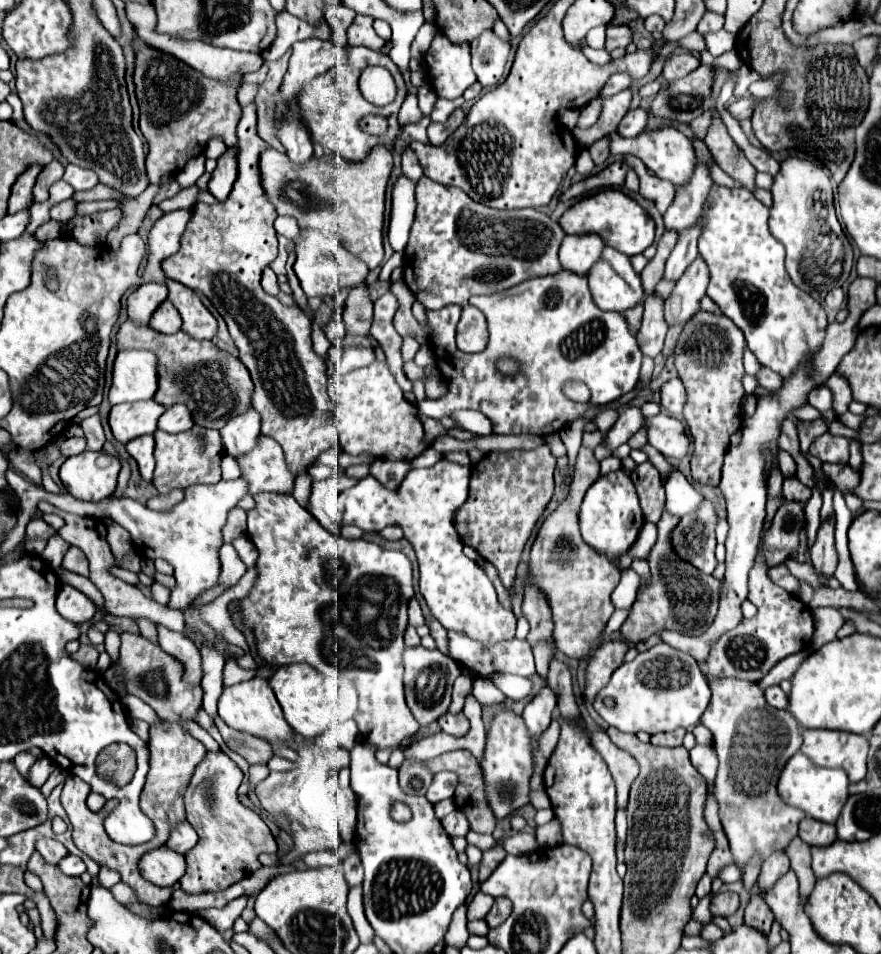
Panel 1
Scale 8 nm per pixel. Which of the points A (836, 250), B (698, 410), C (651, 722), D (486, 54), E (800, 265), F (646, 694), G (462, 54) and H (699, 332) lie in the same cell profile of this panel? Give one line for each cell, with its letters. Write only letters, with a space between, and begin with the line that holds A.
A E
B H
C F
D
G

